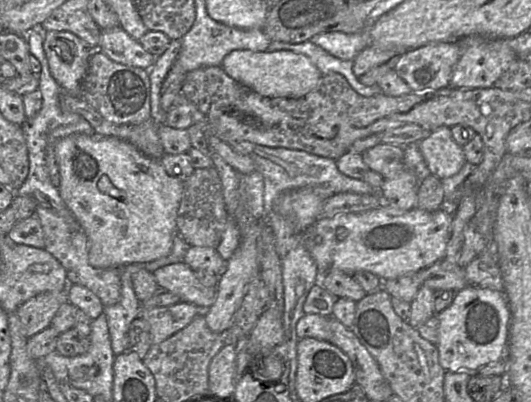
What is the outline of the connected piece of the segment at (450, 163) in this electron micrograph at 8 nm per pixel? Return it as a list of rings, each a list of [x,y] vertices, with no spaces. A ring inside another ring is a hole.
[[[439,127],[418,142],[430,174],[445,179],[456,175],[467,163],[463,148],[452,138],[448,127]]]

